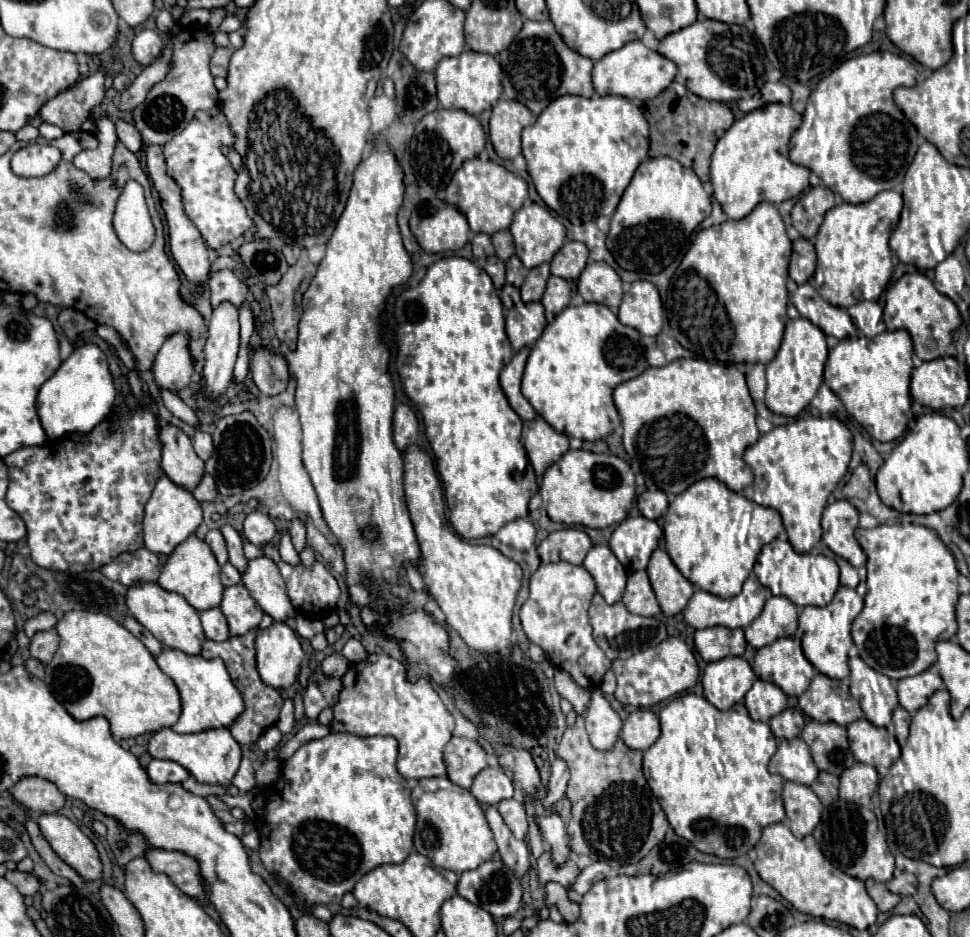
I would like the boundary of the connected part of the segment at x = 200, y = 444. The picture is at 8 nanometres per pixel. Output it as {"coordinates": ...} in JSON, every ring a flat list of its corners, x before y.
{"coordinates":[[200,429,196,431,192,443,194,443,194,451,196,451,196,455,198,455,202,461,206,461,206,459,212,455,212,451,214,451,210,433,204,433,204,431,200,431]]}

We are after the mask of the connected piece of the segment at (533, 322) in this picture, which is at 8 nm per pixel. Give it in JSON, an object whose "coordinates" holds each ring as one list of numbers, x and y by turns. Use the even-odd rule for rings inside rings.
{"coordinates":[[518,303,506,311,506,333,514,351,532,347,546,327,542,303]]}

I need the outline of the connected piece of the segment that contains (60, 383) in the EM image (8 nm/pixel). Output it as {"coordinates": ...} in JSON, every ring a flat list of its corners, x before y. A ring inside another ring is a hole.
{"coordinates":[[84,343,58,367,58,371,42,385,36,399,36,409,44,431,50,439,64,437,68,433,92,431,112,409,116,401,114,379,108,369,104,351,94,343]]}

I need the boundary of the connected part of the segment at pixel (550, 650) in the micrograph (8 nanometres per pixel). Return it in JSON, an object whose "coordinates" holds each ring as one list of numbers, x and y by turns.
{"coordinates":[[566,561,540,565,530,577,530,597,520,609,520,621,526,637,540,645,554,667,572,675,572,679,584,689,600,687,604,673,612,661,596,647,592,627,588,623,590,599,596,593,592,575,582,565,570,565]]}

